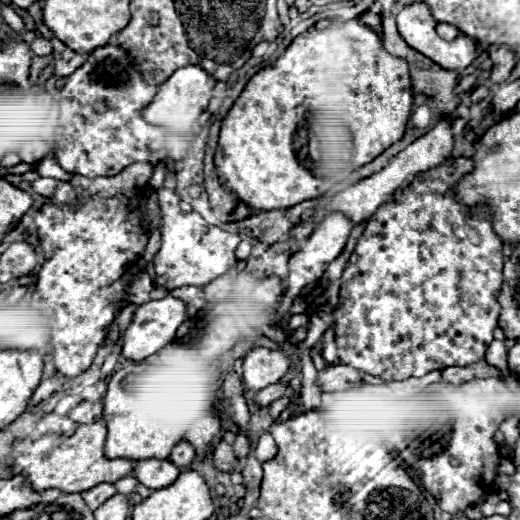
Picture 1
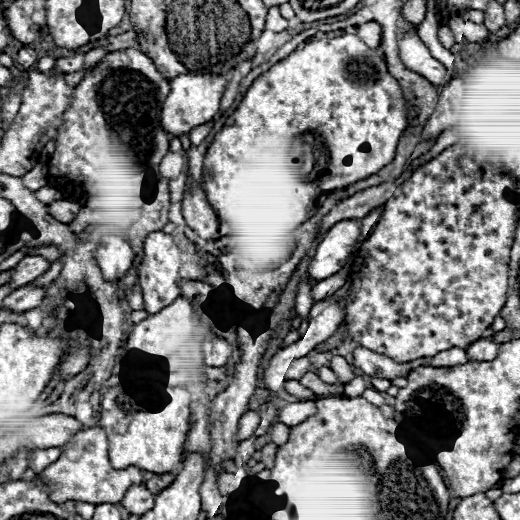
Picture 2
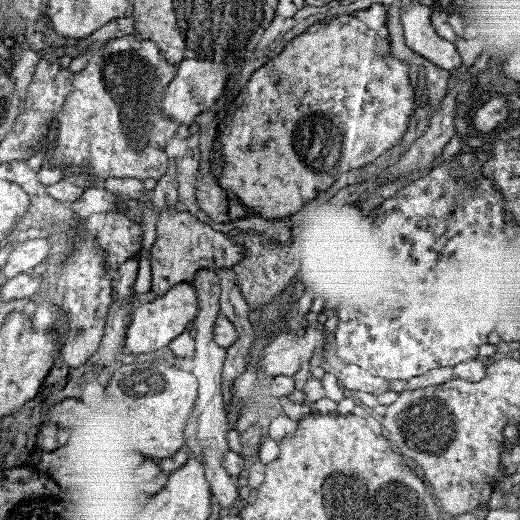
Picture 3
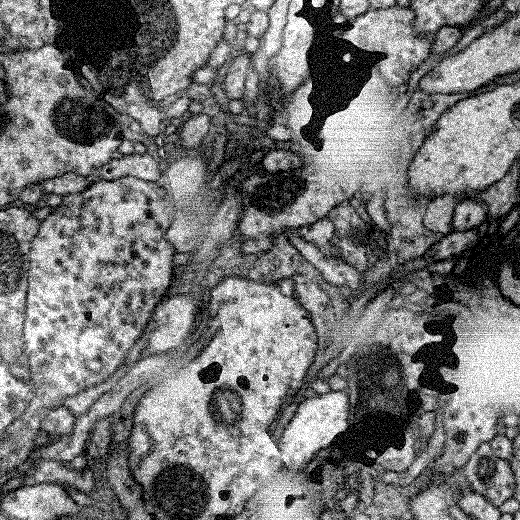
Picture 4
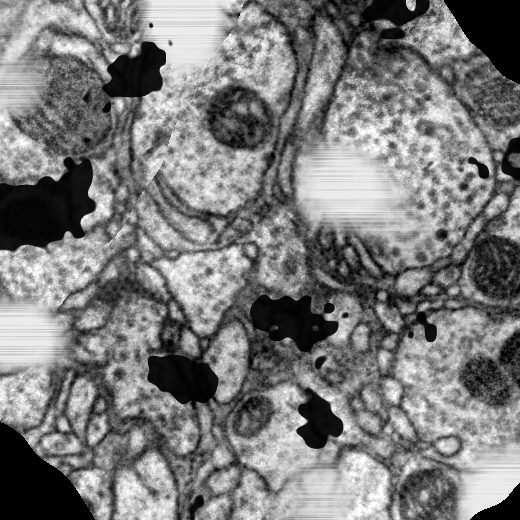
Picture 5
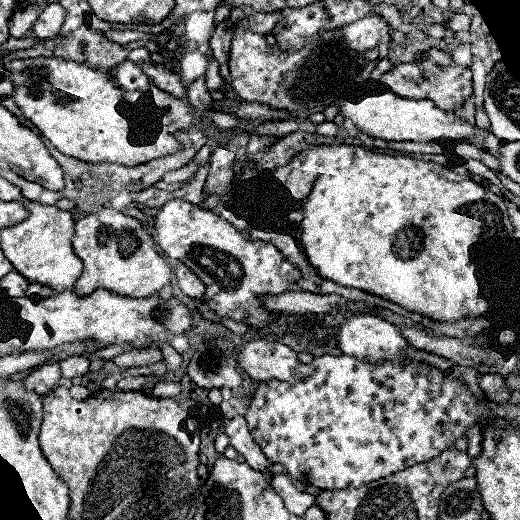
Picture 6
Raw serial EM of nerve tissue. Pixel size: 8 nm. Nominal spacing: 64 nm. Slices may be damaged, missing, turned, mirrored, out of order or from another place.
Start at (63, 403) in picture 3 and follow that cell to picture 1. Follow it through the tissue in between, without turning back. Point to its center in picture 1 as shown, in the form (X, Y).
(87, 413)

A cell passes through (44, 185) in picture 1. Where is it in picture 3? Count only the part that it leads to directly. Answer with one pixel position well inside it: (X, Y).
(64, 191)

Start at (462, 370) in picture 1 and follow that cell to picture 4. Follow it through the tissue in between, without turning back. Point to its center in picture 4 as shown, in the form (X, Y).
(31, 194)

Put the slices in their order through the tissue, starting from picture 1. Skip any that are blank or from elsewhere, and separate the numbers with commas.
1, 5, 3, 2, 4, 6

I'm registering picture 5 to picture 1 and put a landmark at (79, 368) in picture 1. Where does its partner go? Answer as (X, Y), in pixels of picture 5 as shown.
(195, 445)

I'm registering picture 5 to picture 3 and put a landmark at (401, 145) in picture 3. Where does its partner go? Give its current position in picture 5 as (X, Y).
(303, 69)

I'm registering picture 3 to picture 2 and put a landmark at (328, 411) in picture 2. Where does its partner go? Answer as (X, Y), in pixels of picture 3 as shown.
(320, 428)

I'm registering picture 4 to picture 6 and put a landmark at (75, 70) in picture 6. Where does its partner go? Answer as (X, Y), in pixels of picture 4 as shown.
(494, 176)

